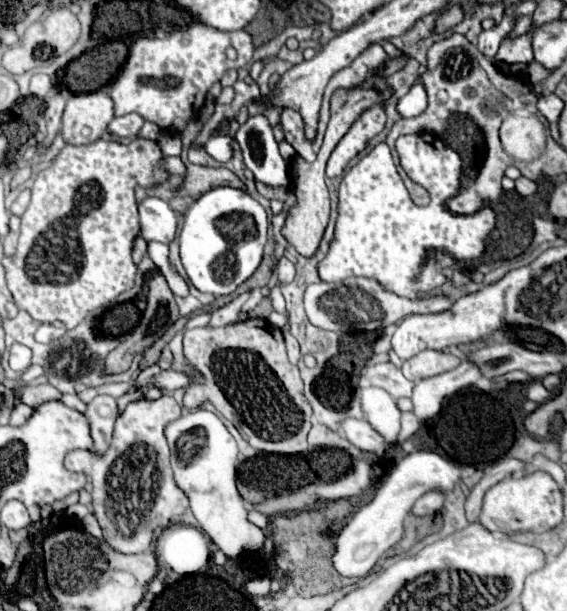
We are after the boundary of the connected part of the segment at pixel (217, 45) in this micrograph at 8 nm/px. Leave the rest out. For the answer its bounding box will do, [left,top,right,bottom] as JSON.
[102,21,252,132]

